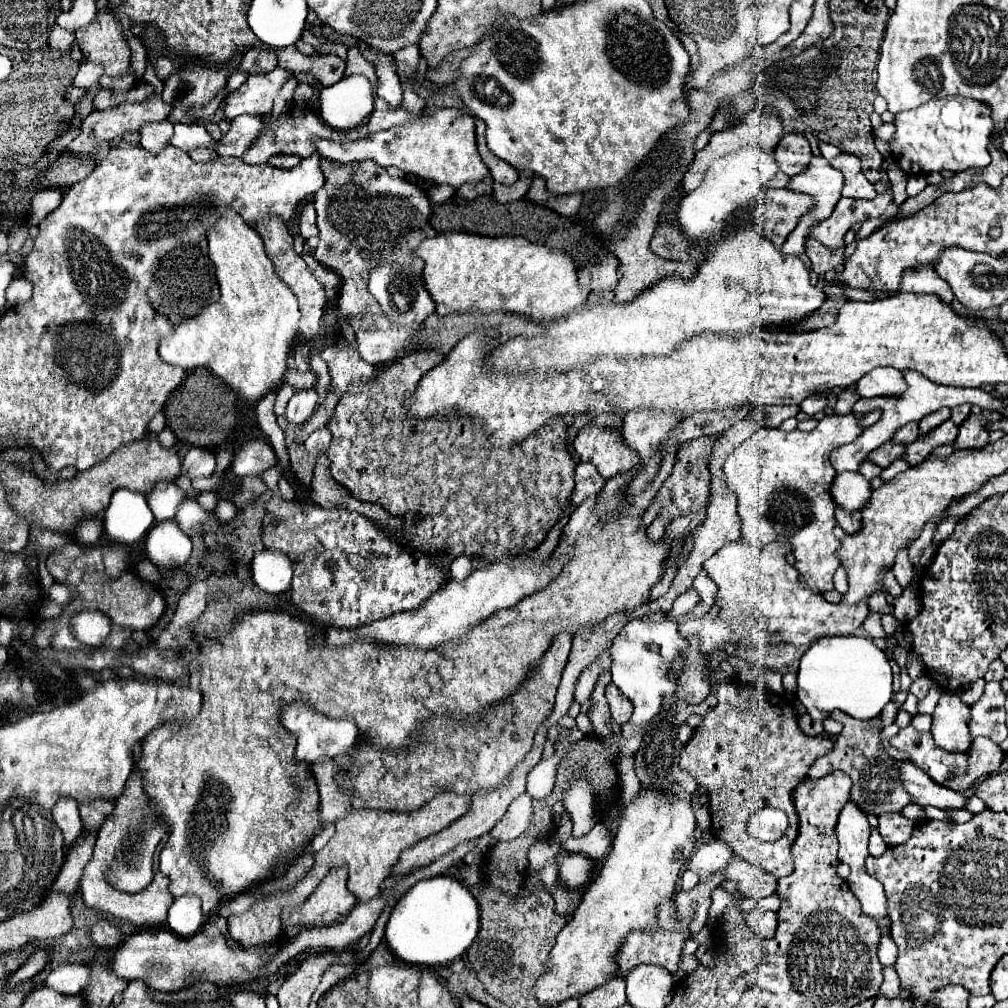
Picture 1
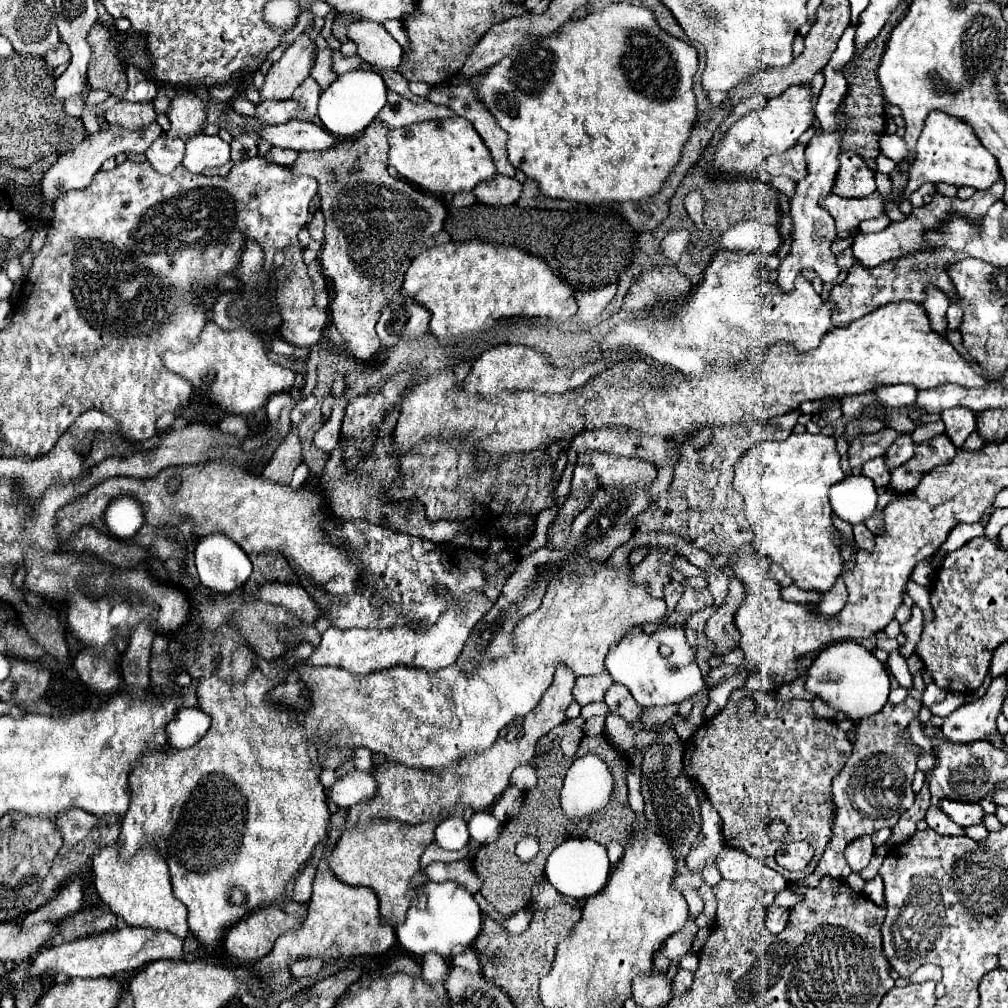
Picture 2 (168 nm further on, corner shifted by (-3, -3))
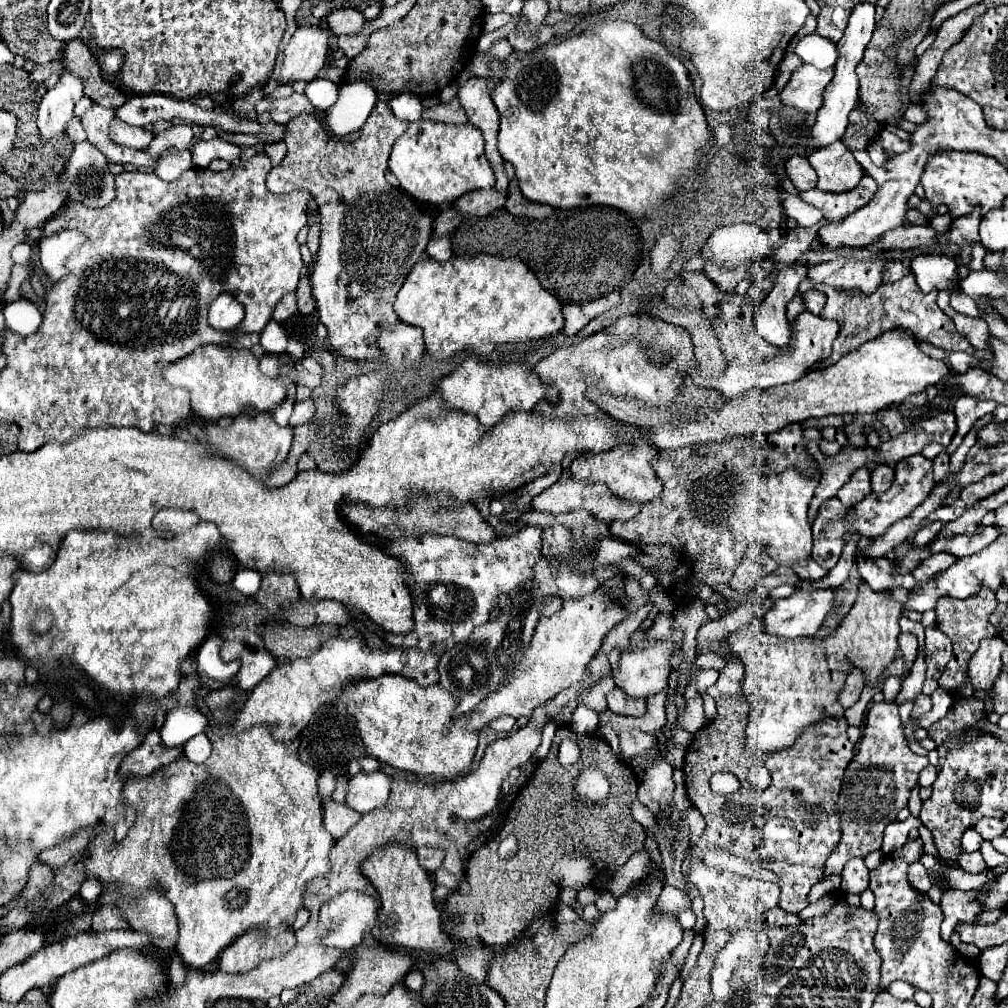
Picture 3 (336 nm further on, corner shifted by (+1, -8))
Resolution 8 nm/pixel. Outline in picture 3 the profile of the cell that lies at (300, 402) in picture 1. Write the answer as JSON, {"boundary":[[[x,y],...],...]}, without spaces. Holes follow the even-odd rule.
{"boundary":[[[313,399],[299,401],[299,403],[295,403],[295,407],[293,407],[293,413],[291,413],[291,419],[289,419],[289,423],[291,423],[293,427],[297,427],[297,425],[303,425],[303,423],[311,421],[313,413],[315,413],[315,403],[313,403]]]}

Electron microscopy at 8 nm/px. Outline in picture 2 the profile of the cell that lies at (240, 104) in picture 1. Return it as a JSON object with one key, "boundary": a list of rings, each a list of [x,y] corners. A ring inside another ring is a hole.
{"boundary":[[[301,34],[295,44],[291,44],[279,62],[271,66],[265,76],[265,84],[259,90],[261,100],[289,100],[293,90],[309,76],[313,64],[315,46],[309,34]]]}

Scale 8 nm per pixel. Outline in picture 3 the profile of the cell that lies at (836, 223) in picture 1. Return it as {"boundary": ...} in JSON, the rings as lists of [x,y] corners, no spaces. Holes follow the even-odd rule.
{"boundary":[[[863,175],[863,179],[859,181],[859,185],[851,191],[843,191],[843,193],[827,193],[821,189],[813,189],[807,193],[799,193],[799,197],[809,203],[815,205],[817,209],[823,211],[827,221],[841,221],[843,217],[855,213],[855,209],[861,209],[863,205],[867,205],[867,201],[871,201],[871,197],[875,195],[875,181],[869,175]]]}

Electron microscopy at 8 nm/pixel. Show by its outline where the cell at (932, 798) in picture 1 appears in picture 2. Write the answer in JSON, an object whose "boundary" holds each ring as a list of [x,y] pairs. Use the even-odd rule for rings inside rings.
{"boundary":[[[939,800],[941,810],[959,826],[973,826],[973,824],[981,824],[985,812],[981,810],[979,804],[971,804],[971,802],[959,802],[959,800]]]}

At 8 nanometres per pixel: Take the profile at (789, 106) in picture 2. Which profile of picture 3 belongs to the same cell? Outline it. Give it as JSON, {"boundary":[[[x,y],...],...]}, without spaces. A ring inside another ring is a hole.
{"boundary":[[[799,65],[785,89],[779,93],[787,107],[803,113],[813,113],[823,105],[823,93],[833,77],[833,69],[817,69],[813,65]]]}

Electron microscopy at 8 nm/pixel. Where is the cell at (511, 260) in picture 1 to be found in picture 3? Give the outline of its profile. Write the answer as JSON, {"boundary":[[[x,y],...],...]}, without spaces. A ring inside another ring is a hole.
{"boundary":[[[497,255],[453,257],[445,263],[433,259],[421,259],[411,269],[403,287],[395,299],[395,311],[403,323],[421,327],[425,333],[425,349],[433,359],[447,359],[457,351],[473,349],[483,357],[503,351],[517,351],[505,347],[521,347],[527,351],[537,341],[547,339],[563,329],[561,303],[541,287],[533,271],[519,259],[501,259]]]}

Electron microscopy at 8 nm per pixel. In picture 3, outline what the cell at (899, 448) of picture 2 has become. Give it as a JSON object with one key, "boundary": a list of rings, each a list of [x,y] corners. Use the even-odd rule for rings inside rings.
{"boundary":[[[879,465],[873,473],[871,473],[871,491],[875,495],[879,493],[885,493],[889,487],[891,487],[891,481],[893,481],[893,469],[889,469],[887,465]]]}

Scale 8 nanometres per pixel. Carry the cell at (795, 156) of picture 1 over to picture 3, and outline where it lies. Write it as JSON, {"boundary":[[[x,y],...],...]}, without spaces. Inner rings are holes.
{"boundary":[[[801,155],[791,157],[785,165],[785,173],[797,191],[809,191],[809,189],[815,189],[817,185],[815,169],[811,169],[811,163],[807,161],[807,157],[801,157]]]}

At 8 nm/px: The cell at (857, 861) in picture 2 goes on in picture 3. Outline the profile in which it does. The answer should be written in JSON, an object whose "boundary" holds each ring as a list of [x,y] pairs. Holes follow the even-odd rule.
{"boundary":[[[853,857],[851,861],[847,861],[841,877],[843,877],[843,881],[841,881],[843,893],[861,895],[863,891],[869,889],[869,869],[865,867],[863,859],[859,859],[859,857]]]}

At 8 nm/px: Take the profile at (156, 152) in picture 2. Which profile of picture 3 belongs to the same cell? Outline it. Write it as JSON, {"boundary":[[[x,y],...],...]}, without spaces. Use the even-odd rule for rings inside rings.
{"boundary":[[[183,151],[183,153],[169,153],[159,157],[159,163],[155,167],[155,173],[163,179],[163,181],[173,181],[177,179],[183,171],[193,167],[193,155],[191,151]]]}

